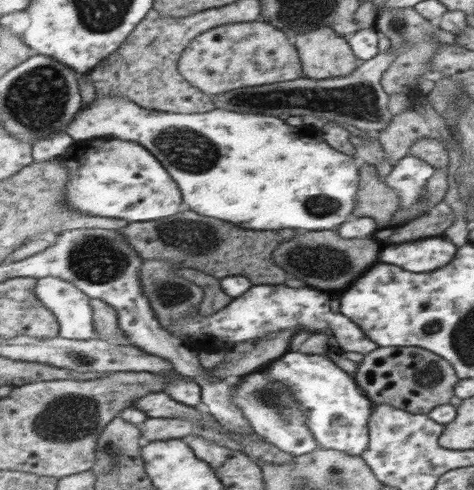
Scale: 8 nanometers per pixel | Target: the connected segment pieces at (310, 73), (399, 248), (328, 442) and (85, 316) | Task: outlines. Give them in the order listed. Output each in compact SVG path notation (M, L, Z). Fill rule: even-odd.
M319 28L308 34L301 34L295 38L305 76L315 80L325 80L347 74L357 66L355 57L347 44L347 37L335 33L333 28Z
M442 235L407 242L407 244L395 244L383 248L383 256L379 256L379 262L385 264L399 264L399 268L407 268L409 272L431 272L437 268L443 268L455 252L455 246Z
M287 352L275 364L269 364L265 372L271 381L289 386L295 402L307 416L305 424L313 432L320 448L341 450L351 456L360 456L369 446L369 418L371 404L359 394L353 378L347 376L329 356L309 356L301 352Z
M47 276L37 280L39 299L58 318L60 336L77 340L93 339L97 330L90 296L81 292L75 283L63 278Z

